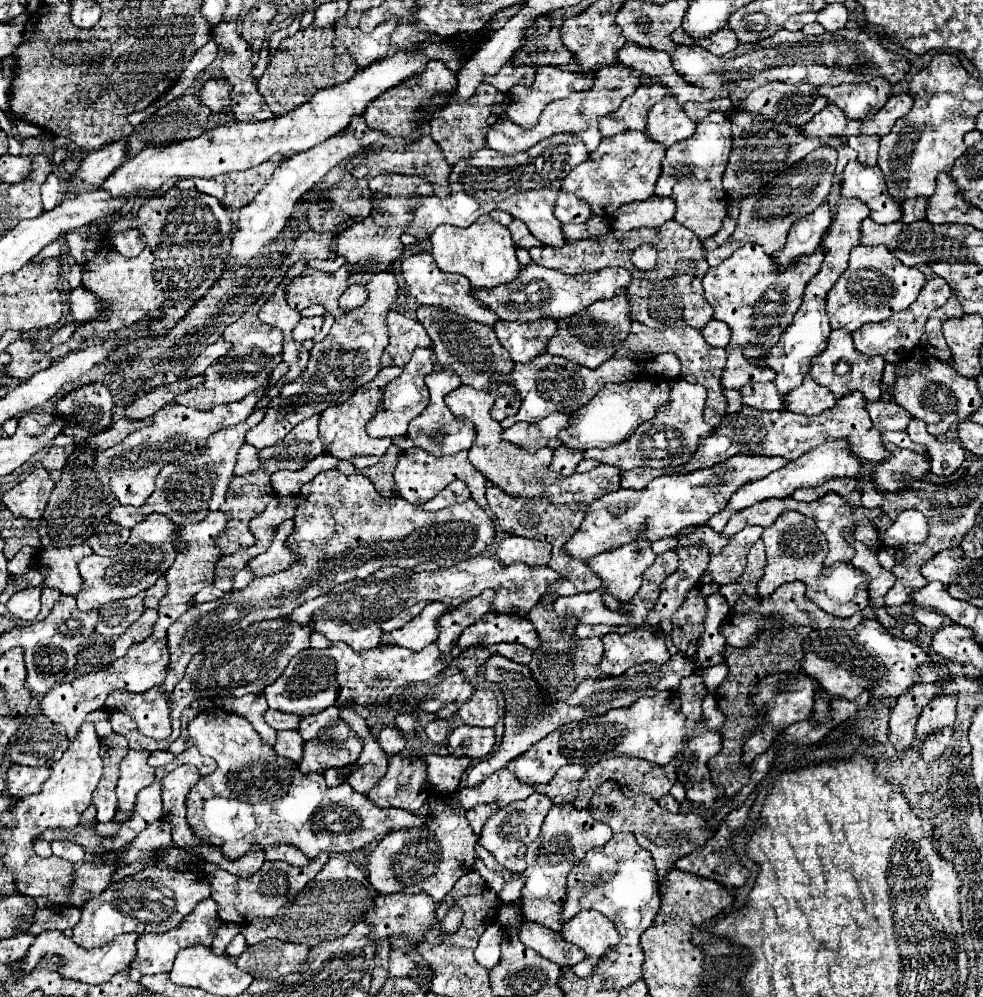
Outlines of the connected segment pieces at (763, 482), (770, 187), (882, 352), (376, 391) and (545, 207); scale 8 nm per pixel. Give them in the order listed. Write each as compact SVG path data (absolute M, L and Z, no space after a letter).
M833 440L833 442L825 442L817 448L811 448L809 452L805 452L801 458L789 462L787 466L763 476L763 478L757 478L757 480L751 480L747 484L743 484L729 500L727 508L719 514L715 514L707 526L713 528L715 532L721 532L729 520L729 516L733 516L735 512L743 510L743 508L749 508L757 502L763 502L767 498L789 498L795 490L799 488L815 488L831 478L841 478L841 476L851 476L851 478L857 478L859 476L859 470L861 470L861 462L855 460L855 456L851 456L847 452L847 444L843 444L843 440Z
M821 146L809 152L803 160L799 160L799 164L793 164L785 174L775 178L771 184L767 184L763 192L743 198L739 202L741 214L737 218L737 228L733 236L729 236L719 248L707 252L707 262L711 266L719 266L727 256L731 256L737 248L741 248L747 242L763 246L767 254L775 254L777 250L781 250L787 240L789 226L795 220L811 214L823 200L827 200L827 194L833 186L835 164L837 164L837 150L831 146Z
M933 276L926 282L916 301L907 310L903 310L903 312L899 312L899 314L895 314L895 316L891 316L891 318L887 318L883 322L865 324L863 328L855 330L853 332L855 350L859 350L859 352L863 352L867 356L883 356L885 362L899 364L899 360L903 360L903 356L907 356L907 352L911 352L911 348L915 348L919 344L919 338L925 332L925 320L931 314L931 310L939 308L951 294L953 292L951 292L949 284L943 278Z
M399 366L383 368L381 374L373 382L367 382L363 388L359 388L355 392L355 396L351 396L347 402L343 402L339 408L327 408L319 416L319 436L323 440L323 448L327 454L331 454L339 460L351 460L355 456L377 456L377 458L381 458L385 454L392 444L392 439L371 438L365 432L365 424L367 424L367 420L371 420L371 416L375 414L375 408L379 406L379 396L383 396L381 394L383 386L387 386L399 374L401 374Z
M551 136L541 140L539 144L531 146L525 152L501 158L493 168L497 168L495 176L477 176L477 162L475 152L463 156L453 168L449 176L451 196L439 200L437 196L419 198L419 206L413 210L413 224L409 224L407 232L413 236L431 236L431 232L441 224L451 224L459 228L469 228L479 216L489 214L493 210L505 210L515 218L523 220L531 234L547 246L561 248L565 244L565 236L561 232L561 222L553 216L553 206L557 200L557 192L561 180L573 166L581 164L589 158L583 140L577 136Z

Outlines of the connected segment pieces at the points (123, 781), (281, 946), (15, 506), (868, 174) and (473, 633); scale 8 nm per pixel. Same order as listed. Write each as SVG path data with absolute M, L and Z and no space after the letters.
M129 750L121 760L121 776L117 784L117 800L121 812L131 814L139 790L155 780L155 768L147 764L147 758L147 750Z
M263 940L249 946L237 960L237 966L253 978L279 978L303 968L309 948L281 940Z
M39 468L39 480L33 480L29 474L21 484L3 494L3 504L13 512L13 516L35 520L41 518L49 500L49 492L53 488L55 482L51 480L49 472L45 468Z
M851 160L843 172L841 196L865 202L871 210L869 218L877 224L899 220L899 202L889 196L879 166L865 166Z
M489 612L481 620L471 624L469 628L465 628L465 632L461 632L457 638L457 644L463 650L469 646L475 646L475 644L493 646L493 644L502 642L523 644L527 648L535 648L537 646L535 628L527 618L516 614Z

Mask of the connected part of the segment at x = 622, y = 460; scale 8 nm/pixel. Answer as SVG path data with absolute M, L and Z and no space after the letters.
M675 380L675 386L671 390L669 404L663 404L655 418L651 418L647 424L641 424L631 438L623 440L621 444L615 444L611 448L595 448L585 450L585 458L595 458L601 464L617 466L621 470L631 470L637 466L649 466L649 468L663 468L663 466L681 466L685 464L693 454L695 446L699 444L701 436L711 432L711 426L703 422L703 406L705 406L707 392L703 386L689 384L685 380Z

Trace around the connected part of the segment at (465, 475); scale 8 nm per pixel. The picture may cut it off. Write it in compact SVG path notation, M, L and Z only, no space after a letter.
M409 448L401 454L399 464L395 468L395 484L399 488L399 494L411 502L411 504L425 504L431 498L435 498L445 486L449 486L453 480L463 480L469 490L471 490L471 498L485 508L487 500L485 500L485 490L487 490L487 478L469 462L467 452L459 452L453 456L431 456L427 454L423 448Z

